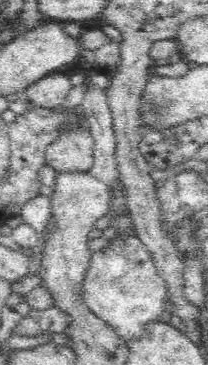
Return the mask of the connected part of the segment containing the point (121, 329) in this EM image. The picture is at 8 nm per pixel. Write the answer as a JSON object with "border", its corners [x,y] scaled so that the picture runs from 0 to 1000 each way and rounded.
{"border":[[[567,638],[519,677],[442,693],[409,764],[409,822],[587,929],[654,932],[692,912],[702,885],[760,882],[793,852],[798,816],[803,775],[750,742],[726,690],[659,647]]]}

